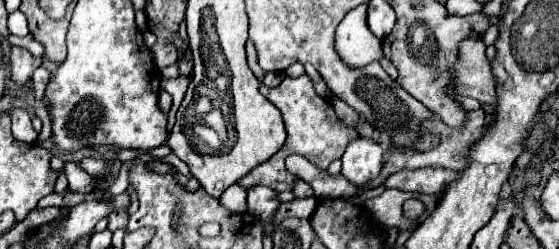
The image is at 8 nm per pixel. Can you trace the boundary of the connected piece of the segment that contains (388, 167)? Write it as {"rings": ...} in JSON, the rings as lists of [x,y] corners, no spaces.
{"rings":[[[471,110],[467,112],[467,128],[465,130],[451,130],[447,124],[443,124],[441,120],[429,120],[425,122],[425,128],[431,132],[439,132],[441,134],[441,144],[429,152],[411,152],[407,156],[405,150],[401,148],[393,148],[391,158],[383,164],[383,170],[379,174],[379,182],[387,176],[391,176],[393,172],[397,172],[399,168],[425,168],[425,166],[441,166],[441,168],[451,168],[457,172],[463,172],[467,168],[469,162],[469,154],[471,154],[471,146],[481,140],[487,132],[487,124],[483,122],[483,110]]]}

